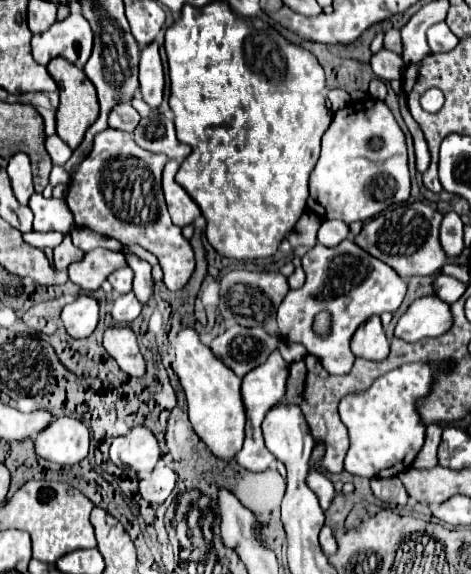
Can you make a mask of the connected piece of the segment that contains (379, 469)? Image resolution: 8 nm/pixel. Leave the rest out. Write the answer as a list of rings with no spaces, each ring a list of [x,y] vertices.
[[[452,362],[441,364],[415,363],[400,366],[383,374],[373,386],[361,394],[345,396],[339,406],[341,422],[349,430],[349,452],[345,456],[345,470],[353,476],[389,478],[407,470],[423,448],[425,426],[419,422],[415,400],[431,390],[436,372],[451,367]]]

